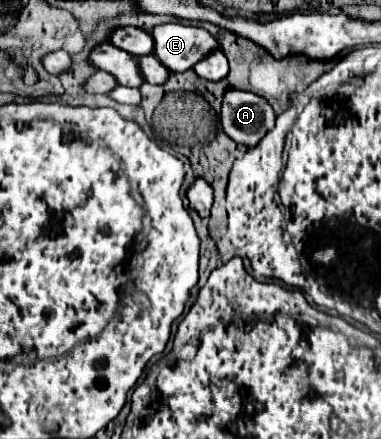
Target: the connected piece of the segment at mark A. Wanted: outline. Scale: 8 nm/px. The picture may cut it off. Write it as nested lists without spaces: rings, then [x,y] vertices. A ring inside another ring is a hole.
[[[231,89],[223,95],[221,129],[235,143],[253,147],[269,129],[273,129],[273,125],[275,113],[263,97],[237,89]]]

